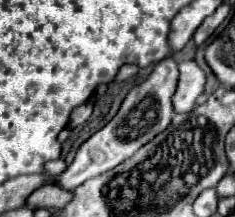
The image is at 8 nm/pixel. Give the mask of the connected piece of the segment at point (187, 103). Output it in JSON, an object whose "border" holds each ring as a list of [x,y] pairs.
{"border":[[[184,61],[178,65],[178,69],[180,69],[180,77],[176,91],[172,95],[172,103],[176,113],[188,113],[194,109],[196,99],[202,95],[206,77],[202,69],[198,69],[196,61]]]}

